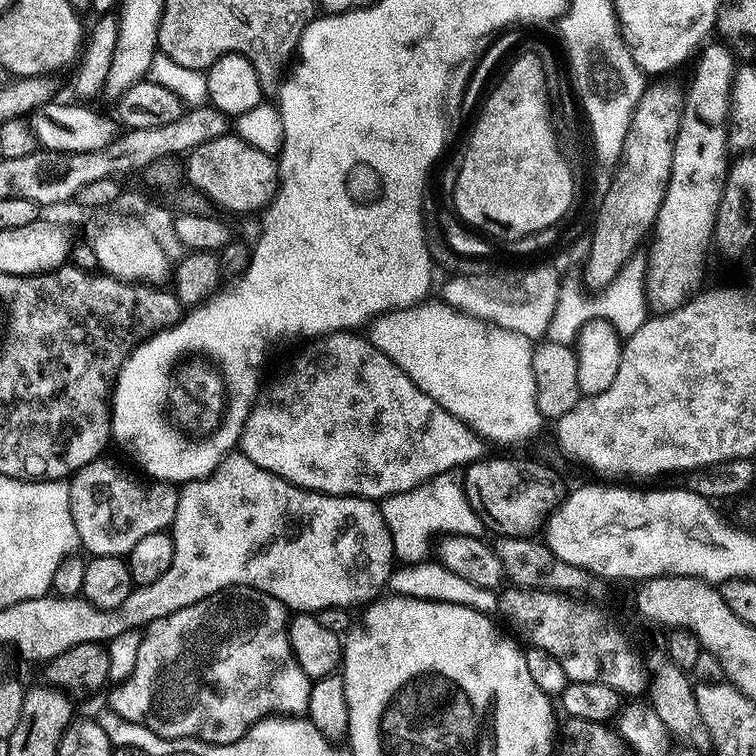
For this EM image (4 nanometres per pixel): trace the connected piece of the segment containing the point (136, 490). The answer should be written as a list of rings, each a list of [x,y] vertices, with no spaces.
[[[97,458],[77,472],[72,473],[67,481],[70,490],[70,514],[74,518],[74,526],[78,530],[80,548],[88,551],[89,557],[93,556],[123,556],[127,557],[134,546],[138,546],[141,538],[146,534],[165,531],[171,525],[174,514],[178,510],[180,493],[177,485],[167,482],[147,482],[143,484],[132,472],[127,472],[120,464],[112,460]]]

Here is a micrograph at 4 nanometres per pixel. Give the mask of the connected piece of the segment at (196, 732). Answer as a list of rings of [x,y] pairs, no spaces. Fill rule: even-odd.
[[[253,591],[243,600],[240,594],[224,594],[219,598],[200,600],[194,606],[186,606],[182,610],[174,610],[174,614],[166,614],[166,618],[158,618],[147,625],[142,632],[142,646],[138,646],[138,662],[134,662],[134,670],[125,680],[119,681],[116,688],[108,696],[107,707],[132,723],[144,724],[154,734],[164,739],[197,738],[206,743],[232,744],[235,740],[243,740],[252,724],[268,717],[303,717],[308,711],[310,690],[313,681],[298,666],[288,641],[288,626],[290,623],[289,609],[274,597],[267,596],[265,592]]]

